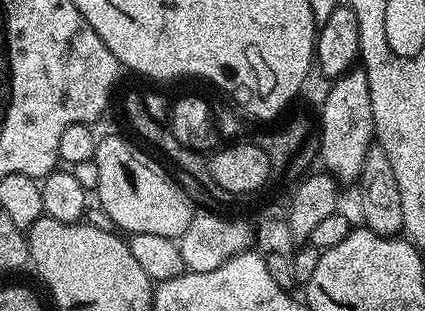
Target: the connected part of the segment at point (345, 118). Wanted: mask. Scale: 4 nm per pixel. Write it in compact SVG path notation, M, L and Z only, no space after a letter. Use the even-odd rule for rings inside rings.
M353 67L331 82L318 117L320 161L337 182L355 182L366 155L374 145L374 111L370 103L370 83L362 67Z

